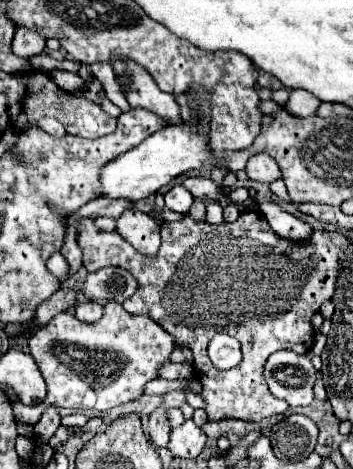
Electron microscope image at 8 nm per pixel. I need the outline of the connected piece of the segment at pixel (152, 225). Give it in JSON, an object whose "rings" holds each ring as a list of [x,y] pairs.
{"rings":[[[136,210],[124,212],[120,218],[116,218],[116,232],[142,254],[158,252],[160,224],[144,212]]]}

